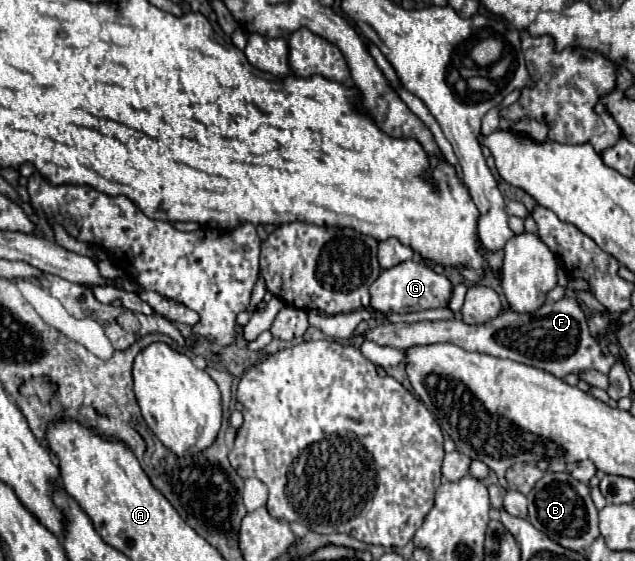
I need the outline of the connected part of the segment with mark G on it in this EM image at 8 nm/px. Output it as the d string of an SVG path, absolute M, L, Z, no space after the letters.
M407 260L393 268L387 268L379 274L375 284L371 286L371 306L379 312L417 312L429 308L449 306L453 296L453 284L445 274L437 274L433 268L423 264L421 260Z

